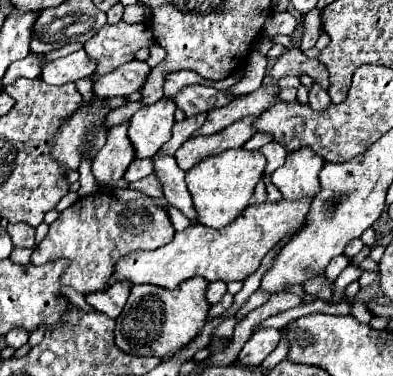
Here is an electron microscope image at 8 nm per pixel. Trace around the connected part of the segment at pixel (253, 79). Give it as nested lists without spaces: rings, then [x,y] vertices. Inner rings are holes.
[[[260,52],[250,54],[244,77],[229,91],[233,95],[241,95],[258,89],[263,83],[267,65],[267,56],[262,55]]]

